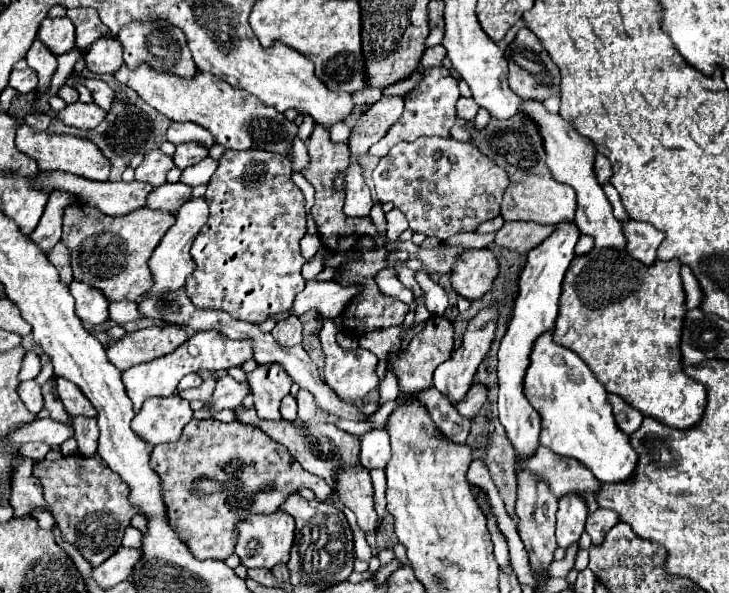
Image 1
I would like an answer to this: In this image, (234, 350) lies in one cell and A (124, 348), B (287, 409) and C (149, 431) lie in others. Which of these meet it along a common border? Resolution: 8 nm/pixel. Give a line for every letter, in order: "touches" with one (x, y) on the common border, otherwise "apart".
A: touches (156, 358)
B: apart
C: touches (153, 397)

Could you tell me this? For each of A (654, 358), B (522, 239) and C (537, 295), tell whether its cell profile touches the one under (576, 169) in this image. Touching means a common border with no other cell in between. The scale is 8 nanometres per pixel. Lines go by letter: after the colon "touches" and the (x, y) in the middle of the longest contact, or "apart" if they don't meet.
A: touches (611, 248)
B: apart
C: touches (576, 228)

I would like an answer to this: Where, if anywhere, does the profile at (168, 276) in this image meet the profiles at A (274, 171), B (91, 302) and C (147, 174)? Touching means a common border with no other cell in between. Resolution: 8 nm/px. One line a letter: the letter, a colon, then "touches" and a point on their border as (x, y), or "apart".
A: touches (194, 239)
B: apart
C: apart

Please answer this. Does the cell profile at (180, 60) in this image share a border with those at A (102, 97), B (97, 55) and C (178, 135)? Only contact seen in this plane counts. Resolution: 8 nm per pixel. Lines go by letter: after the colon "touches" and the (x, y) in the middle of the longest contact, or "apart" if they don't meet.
A: apart
B: touches (121, 47)
C: apart

